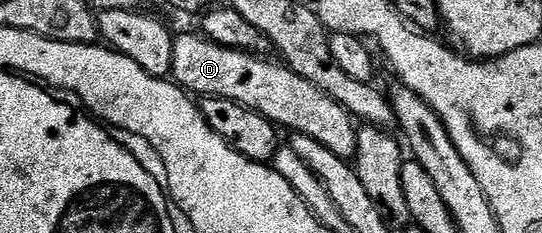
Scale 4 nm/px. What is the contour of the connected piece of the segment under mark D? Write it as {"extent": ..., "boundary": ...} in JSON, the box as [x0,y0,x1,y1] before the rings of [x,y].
{"extent":[172,34,358,160],"boundary":[[[178,34],[175,38],[172,78],[178,87],[197,97],[214,95],[230,99],[267,117],[278,128],[290,127],[290,132],[327,145],[327,149],[339,157],[352,160],[356,156],[358,128],[355,120],[327,93],[311,85],[311,81],[303,81],[303,77],[296,75],[284,62],[272,63],[265,59],[269,57],[251,51],[236,51],[206,39],[204,34],[196,34]]]}

